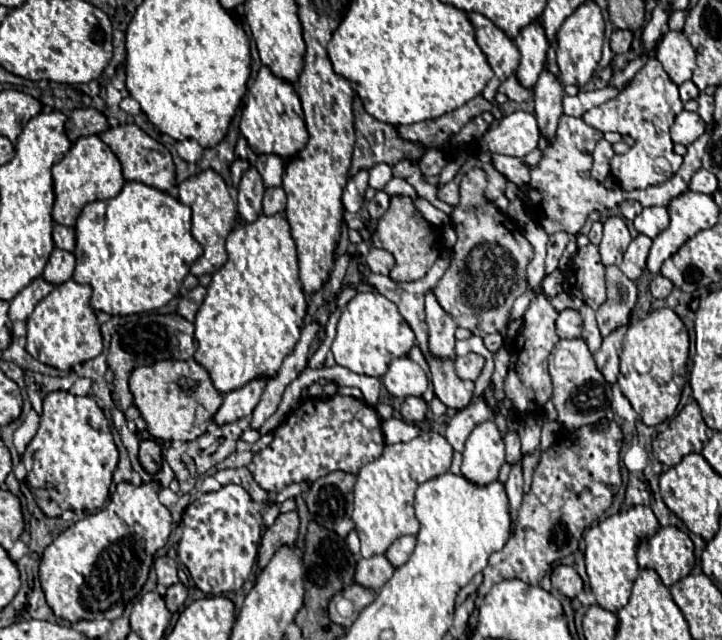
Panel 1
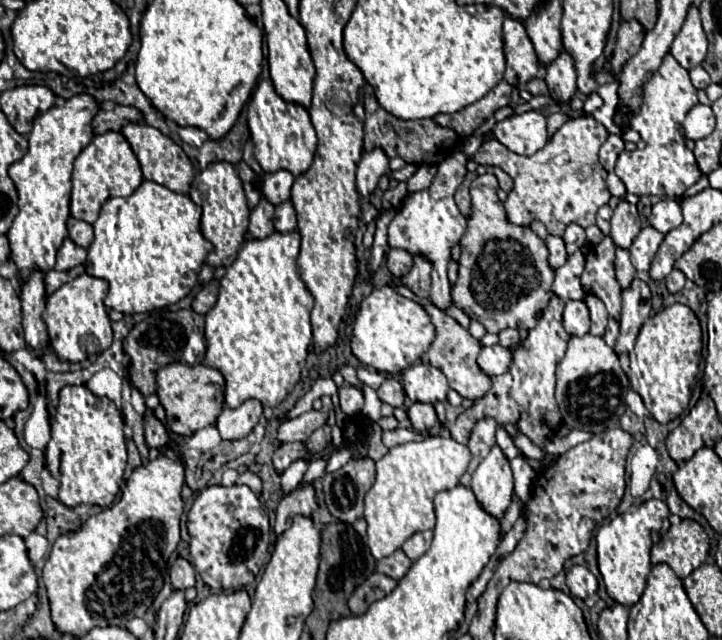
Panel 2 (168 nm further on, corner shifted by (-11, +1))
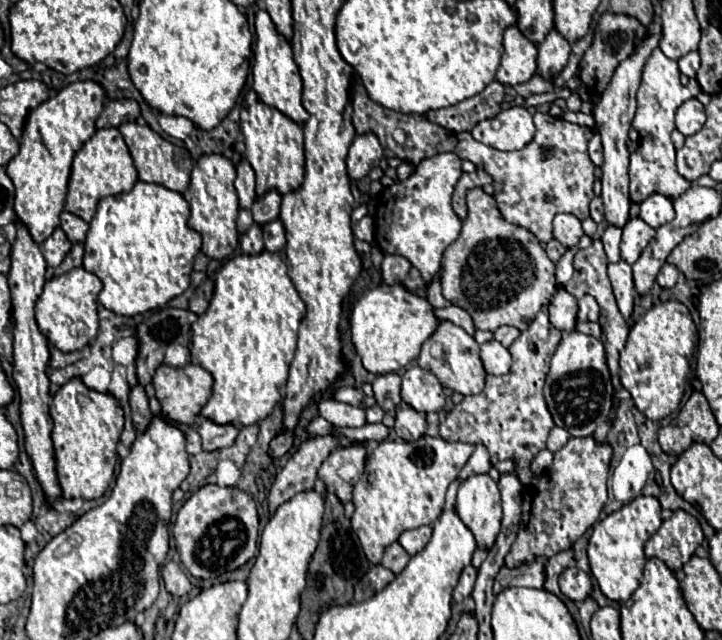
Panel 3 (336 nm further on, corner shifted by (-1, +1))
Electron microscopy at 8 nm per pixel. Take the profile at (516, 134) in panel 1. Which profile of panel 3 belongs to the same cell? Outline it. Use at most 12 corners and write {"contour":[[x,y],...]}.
{"contour":[[526,108],[478,122],[472,136],[496,150],[520,150],[534,136]]}

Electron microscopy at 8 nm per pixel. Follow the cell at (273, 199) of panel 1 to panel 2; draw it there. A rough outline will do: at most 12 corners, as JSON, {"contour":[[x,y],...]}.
{"contour":[[292,202],[276,206],[274,226],[278,232],[296,230]]}

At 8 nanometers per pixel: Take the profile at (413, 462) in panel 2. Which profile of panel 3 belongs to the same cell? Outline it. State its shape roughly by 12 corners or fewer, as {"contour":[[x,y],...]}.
{"contour":[[384,440],[354,484],[372,564],[432,524],[474,444]]}

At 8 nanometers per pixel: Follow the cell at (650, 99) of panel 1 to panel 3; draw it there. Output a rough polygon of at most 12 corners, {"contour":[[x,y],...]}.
{"contour":[[654,48],[632,126],[630,200],[678,198],[690,182],[670,140],[692,98],[678,64]]}

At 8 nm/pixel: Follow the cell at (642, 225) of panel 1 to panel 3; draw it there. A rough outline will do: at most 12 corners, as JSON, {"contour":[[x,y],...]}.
{"contour":[[650,194],[640,204],[640,218],[658,228],[672,222],[672,200]]}

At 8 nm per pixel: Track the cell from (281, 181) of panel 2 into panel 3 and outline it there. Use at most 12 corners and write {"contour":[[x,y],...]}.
{"contour":[[270,190],[252,206],[254,222],[262,226],[278,218],[280,194]]}

